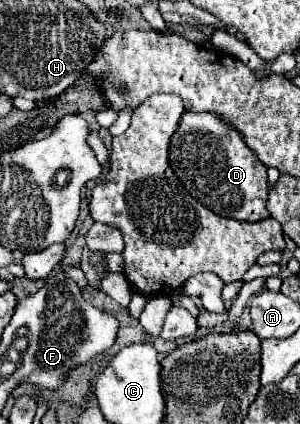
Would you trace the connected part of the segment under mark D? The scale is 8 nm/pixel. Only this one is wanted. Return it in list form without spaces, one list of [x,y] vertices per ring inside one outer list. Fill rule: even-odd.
[[[186,112],[172,136],[170,162],[182,186],[212,212],[244,222],[266,220],[270,216],[266,210],[266,166],[256,162],[254,152],[248,150],[242,136],[218,116],[208,112]]]

